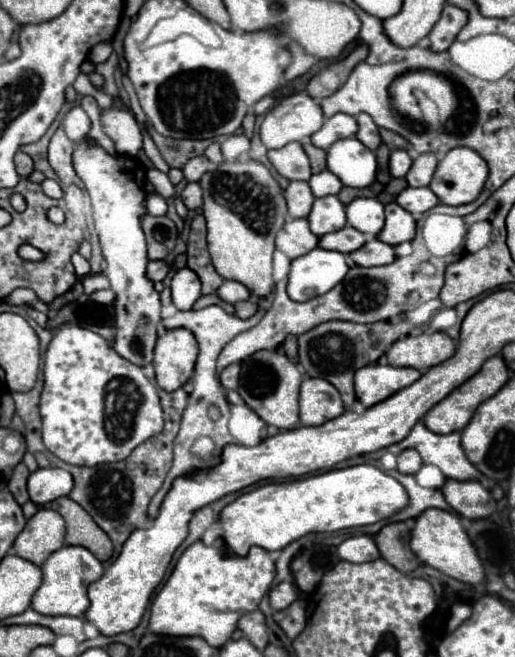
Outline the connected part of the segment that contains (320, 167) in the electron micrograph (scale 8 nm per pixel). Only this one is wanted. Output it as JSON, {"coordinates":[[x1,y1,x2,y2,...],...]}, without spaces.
{"coordinates":[[303,144,303,148,305,148,305,152,307,152,307,156,309,156,309,160,311,160,311,170,317,174,317,172,323,172,325,168,327,168,327,164,325,164,325,150,321,150,321,148,317,148,317,146,313,146,313,144]]}

